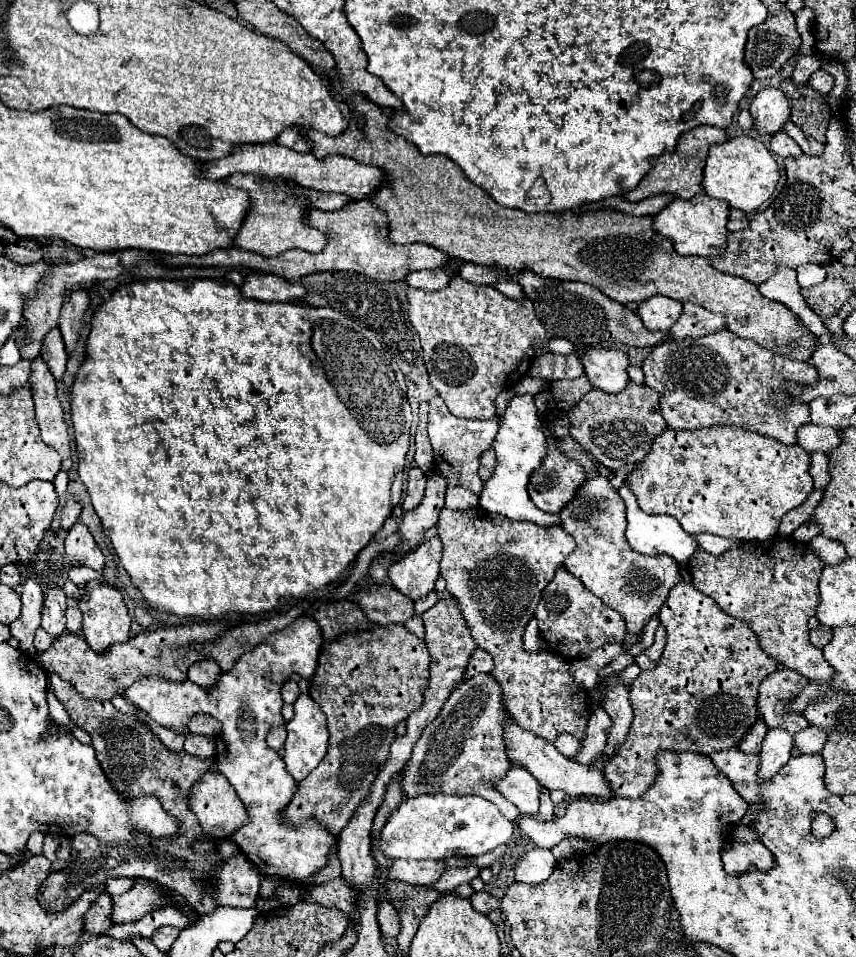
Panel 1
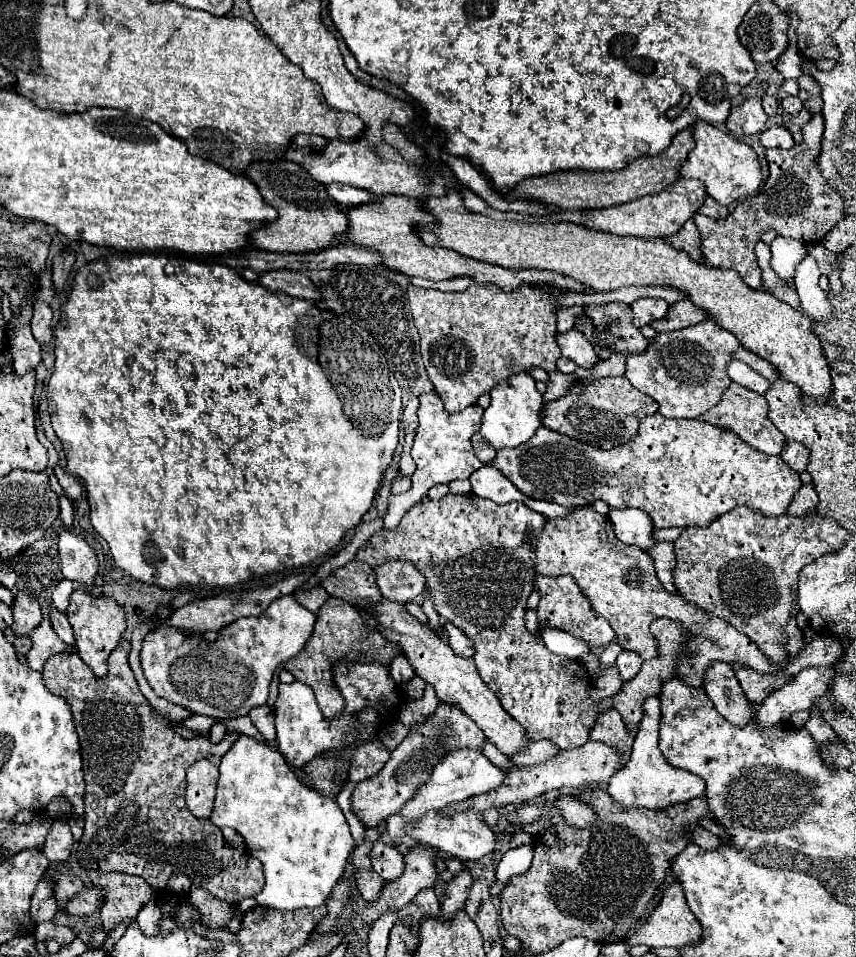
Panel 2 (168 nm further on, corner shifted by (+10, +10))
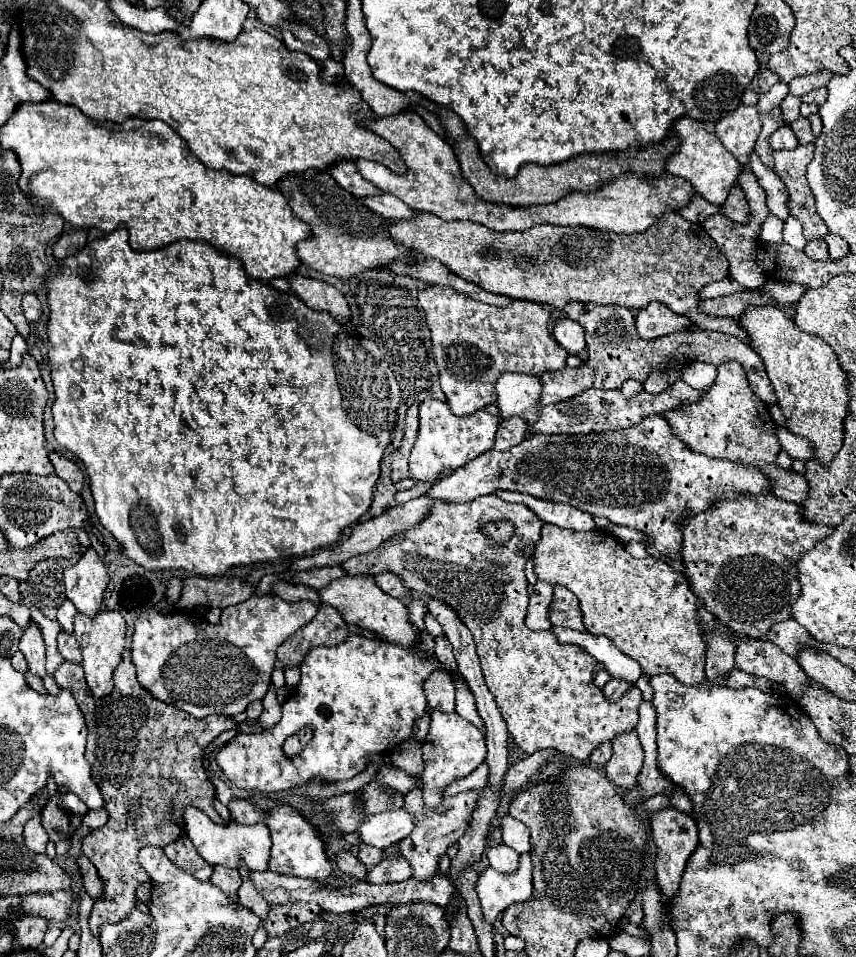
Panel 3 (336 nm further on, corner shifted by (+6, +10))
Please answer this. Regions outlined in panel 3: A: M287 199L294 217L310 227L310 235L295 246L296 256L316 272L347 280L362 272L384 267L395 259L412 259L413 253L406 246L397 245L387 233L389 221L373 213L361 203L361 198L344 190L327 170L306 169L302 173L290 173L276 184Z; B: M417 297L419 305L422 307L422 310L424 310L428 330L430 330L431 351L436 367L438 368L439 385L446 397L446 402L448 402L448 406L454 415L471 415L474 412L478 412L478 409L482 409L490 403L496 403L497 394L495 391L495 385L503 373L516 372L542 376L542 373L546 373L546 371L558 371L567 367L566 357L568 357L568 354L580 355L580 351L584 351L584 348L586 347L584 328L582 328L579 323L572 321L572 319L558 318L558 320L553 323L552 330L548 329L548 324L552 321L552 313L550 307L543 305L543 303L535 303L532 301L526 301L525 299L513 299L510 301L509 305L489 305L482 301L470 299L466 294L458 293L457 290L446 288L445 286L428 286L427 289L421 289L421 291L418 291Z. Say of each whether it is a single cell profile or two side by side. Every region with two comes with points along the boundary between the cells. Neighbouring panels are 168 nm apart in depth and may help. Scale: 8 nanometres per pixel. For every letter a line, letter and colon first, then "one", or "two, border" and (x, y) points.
A: one
B: two, border (551, 330), (553, 338), (569, 353)

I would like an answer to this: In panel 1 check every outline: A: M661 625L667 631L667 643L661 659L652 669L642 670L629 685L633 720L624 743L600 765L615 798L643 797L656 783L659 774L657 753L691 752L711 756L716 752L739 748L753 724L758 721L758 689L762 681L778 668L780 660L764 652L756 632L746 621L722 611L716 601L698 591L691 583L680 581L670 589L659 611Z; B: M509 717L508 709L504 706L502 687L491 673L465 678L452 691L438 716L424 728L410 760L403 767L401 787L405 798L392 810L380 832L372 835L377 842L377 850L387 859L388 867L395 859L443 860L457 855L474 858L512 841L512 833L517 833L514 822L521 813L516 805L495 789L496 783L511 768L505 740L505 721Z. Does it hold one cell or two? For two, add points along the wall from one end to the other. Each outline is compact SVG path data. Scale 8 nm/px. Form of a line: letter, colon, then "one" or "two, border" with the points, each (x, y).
A: one
B: two, border (405, 797), (426, 792), (478, 795), (489, 800), (505, 817), (513, 822)

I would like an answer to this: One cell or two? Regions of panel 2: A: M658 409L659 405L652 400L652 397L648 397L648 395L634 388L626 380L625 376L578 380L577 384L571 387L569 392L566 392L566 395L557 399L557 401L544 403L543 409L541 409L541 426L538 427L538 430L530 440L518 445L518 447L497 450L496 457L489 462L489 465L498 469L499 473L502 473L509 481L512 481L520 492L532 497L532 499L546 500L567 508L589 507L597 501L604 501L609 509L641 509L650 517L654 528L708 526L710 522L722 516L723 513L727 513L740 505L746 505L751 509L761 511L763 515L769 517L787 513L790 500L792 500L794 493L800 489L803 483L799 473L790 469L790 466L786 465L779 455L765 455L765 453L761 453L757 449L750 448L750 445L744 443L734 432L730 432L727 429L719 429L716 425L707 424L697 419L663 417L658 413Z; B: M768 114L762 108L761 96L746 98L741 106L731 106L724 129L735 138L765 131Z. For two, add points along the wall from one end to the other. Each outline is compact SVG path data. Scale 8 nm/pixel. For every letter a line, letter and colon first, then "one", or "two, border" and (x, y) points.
A: two, border (657, 412), (644, 416), (639, 421), (637, 432), (631, 438), (606, 449), (541, 426)
B: one

